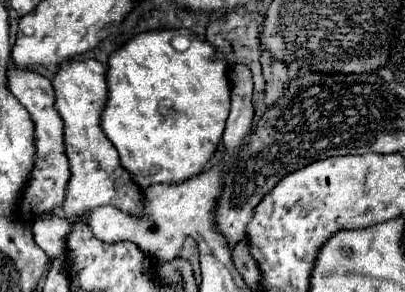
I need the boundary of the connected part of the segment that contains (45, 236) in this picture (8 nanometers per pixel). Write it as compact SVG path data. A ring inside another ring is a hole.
M45 215L33 223L33 237L37 245L51 257L57 259L65 253L65 235L69 233L69 219L57 215Z

